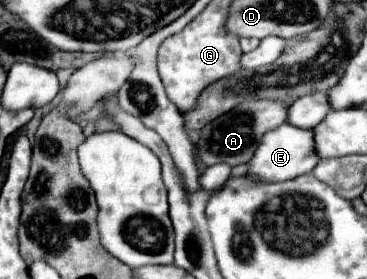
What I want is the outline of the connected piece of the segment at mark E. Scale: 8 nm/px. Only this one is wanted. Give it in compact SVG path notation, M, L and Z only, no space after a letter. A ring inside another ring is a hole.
M281 125L261 139L261 145L257 147L257 153L249 161L251 175L257 175L263 181L287 181L297 175L305 175L313 171L313 167L319 163L319 155L315 153L315 133L313 129L299 129L295 125ZM301 153L305 159L301 159Z

